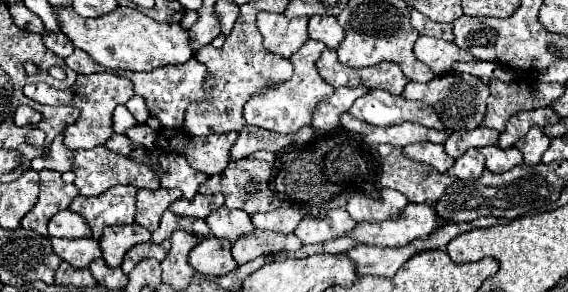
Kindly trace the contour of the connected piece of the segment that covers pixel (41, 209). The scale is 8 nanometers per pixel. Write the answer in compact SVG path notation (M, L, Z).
M40 171L40 197L32 211L26 213L22 219L24 229L38 231L42 237L48 237L48 221L62 209L68 209L72 199L78 195L74 185L64 183L60 173L54 171Z

